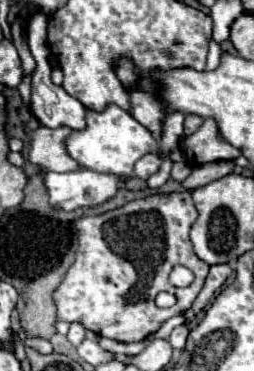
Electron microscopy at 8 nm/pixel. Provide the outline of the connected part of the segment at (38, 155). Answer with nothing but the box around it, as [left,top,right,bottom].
[28,128,82,172]

